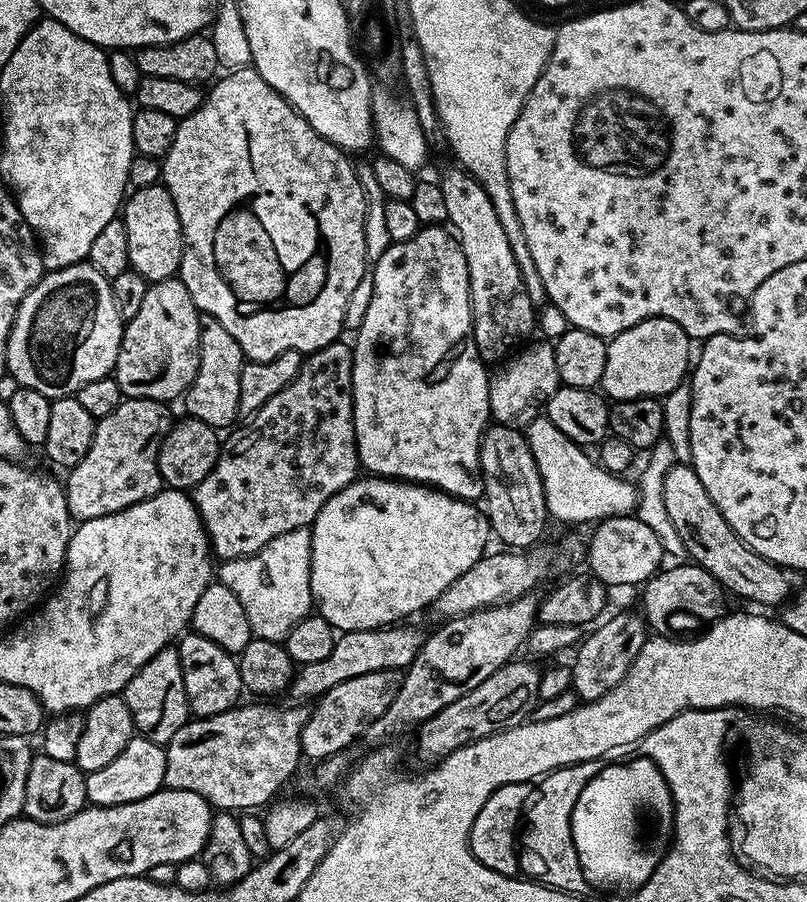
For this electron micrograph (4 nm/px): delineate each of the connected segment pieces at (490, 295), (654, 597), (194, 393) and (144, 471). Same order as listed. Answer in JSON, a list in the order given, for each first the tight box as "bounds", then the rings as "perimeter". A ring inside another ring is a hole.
[{"bounds":[439,166,538,364],"perimeter":[[[459,166],[443,169],[439,185],[442,199],[446,201],[447,223],[466,258],[476,349],[486,364],[499,363],[509,357],[520,342],[525,343],[531,331],[535,331],[538,316],[536,305],[526,290],[510,238],[506,238],[502,222],[498,222],[498,210],[494,210],[490,194],[486,194],[476,179]]]},{"bounds":[642,562,726,634],"perimeter":[[[676,562],[673,568],[665,567],[663,570],[651,576],[648,583],[643,585],[644,610],[642,616],[647,627],[653,633],[664,634],[671,622],[672,616],[679,612],[685,612],[688,616],[697,616],[700,620],[715,622],[725,615],[724,599],[726,593],[717,580],[699,564],[691,562]],[[685,563],[685,564],[684,564]],[[668,568],[668,569],[667,569]],[[656,631],[656,632],[654,632]]]},{"bounds":[182,319,245,430],"perimeter":[[[205,319],[200,326],[198,374],[182,397],[182,405],[184,404],[185,410],[188,411],[185,413],[191,419],[206,422],[217,430],[235,425],[238,420],[238,378],[245,362],[244,351],[224,329],[222,322]]]},{"bounds":[67,398,174,521],"perimeter":[[[125,398],[114,414],[96,421],[94,442],[90,442],[86,458],[67,473],[68,509],[73,521],[121,512],[161,491],[158,450],[174,423],[174,415],[168,408],[171,407],[159,400]]]}]

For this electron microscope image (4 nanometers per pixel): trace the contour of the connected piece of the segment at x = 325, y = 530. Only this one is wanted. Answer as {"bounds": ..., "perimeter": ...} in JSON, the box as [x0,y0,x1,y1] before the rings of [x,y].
{"bounds":[310,475,490,632],"perimeter":[[[365,475],[338,490],[312,523],[310,586],[314,608],[340,632],[374,630],[399,625],[407,616],[427,609],[474,562],[489,551],[490,529],[485,513],[475,503],[459,500],[423,484]]]}

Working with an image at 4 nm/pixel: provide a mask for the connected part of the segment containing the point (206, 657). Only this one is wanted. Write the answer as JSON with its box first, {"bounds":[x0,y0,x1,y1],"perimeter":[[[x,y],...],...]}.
{"bounds":[176,631,244,717],"perimeter":[[[194,631],[179,637],[176,653],[182,662],[182,682],[186,682],[188,710],[193,717],[222,714],[241,703],[244,692],[242,674],[233,653],[222,650],[218,642],[210,642],[210,638],[202,638]]]}

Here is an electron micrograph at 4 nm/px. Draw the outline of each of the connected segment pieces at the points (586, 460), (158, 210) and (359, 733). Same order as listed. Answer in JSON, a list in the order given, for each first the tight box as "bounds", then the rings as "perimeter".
[{"bounds":[524,414,639,524],"perimeter":[[[539,414],[531,419],[524,428],[525,437],[536,466],[540,472],[545,492],[545,500],[549,517],[568,524],[596,524],[604,519],[616,516],[631,515],[636,508],[639,491],[637,485],[624,480],[625,477],[606,471],[599,463],[595,462],[585,453],[587,452],[581,445],[567,438],[554,422],[550,422],[546,414]]]},{"bounds":[122,183,184,282],"perimeter":[[[163,183],[135,189],[122,205],[122,219],[130,250],[128,266],[149,282],[173,279],[180,270],[184,235],[178,222],[178,210],[174,210],[174,198],[170,198]]]},{"bounds":[300,670,402,761],"perimeter":[[[374,670],[374,674],[362,674],[359,678],[346,678],[339,686],[334,686],[311,705],[306,726],[302,726],[300,751],[309,761],[325,760],[330,754],[338,754],[344,748],[351,748],[363,737],[370,722],[378,722],[394,698],[402,676],[394,670]]]}]

